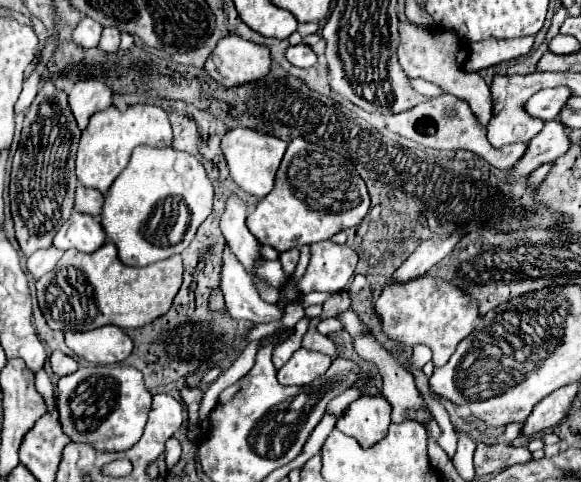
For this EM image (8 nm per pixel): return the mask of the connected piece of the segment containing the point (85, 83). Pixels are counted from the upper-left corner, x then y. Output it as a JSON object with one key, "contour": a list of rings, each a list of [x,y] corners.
{"contour":[[[87,78],[87,80],[79,80],[73,90],[69,92],[69,106],[75,114],[75,120],[79,124],[81,130],[87,128],[89,118],[101,110],[113,104],[113,96],[111,96],[111,88],[97,80],[97,78]]]}

